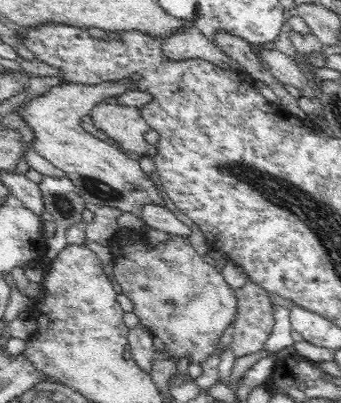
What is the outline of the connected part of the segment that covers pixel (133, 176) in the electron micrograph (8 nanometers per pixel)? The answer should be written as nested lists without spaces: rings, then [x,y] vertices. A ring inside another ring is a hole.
[[[119,79],[103,81],[97,85],[61,83],[31,99],[28,106],[20,109],[20,114],[29,129],[33,130],[33,144],[37,153],[63,170],[88,204],[121,209],[141,217],[141,208],[145,204],[164,205],[155,183],[141,170],[138,160],[131,157],[129,152],[101,141],[81,124],[99,101],[112,100],[123,94],[130,89],[131,82]]]

